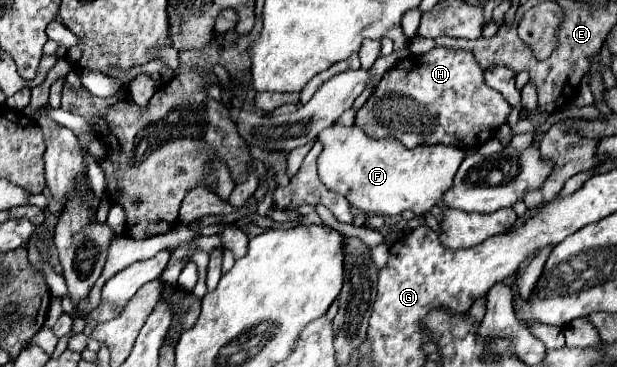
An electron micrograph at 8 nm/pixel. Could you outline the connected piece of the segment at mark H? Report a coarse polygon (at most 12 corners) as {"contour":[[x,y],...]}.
{"contour":[[439,48],[384,74],[369,138],[467,152],[511,106],[473,54]]}

